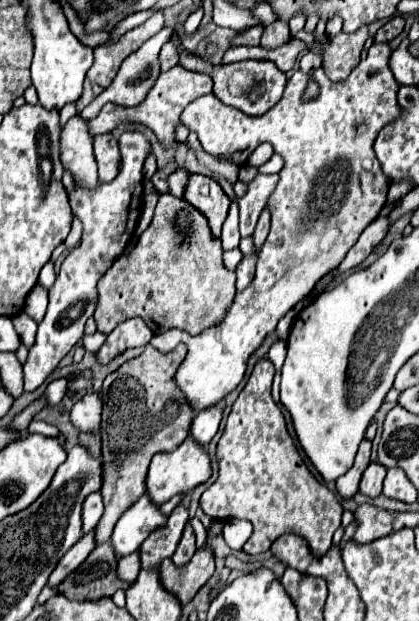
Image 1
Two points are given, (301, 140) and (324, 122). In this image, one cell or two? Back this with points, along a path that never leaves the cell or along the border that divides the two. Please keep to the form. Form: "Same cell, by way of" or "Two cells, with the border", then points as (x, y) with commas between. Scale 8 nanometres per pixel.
Same cell, by way of (315, 135)

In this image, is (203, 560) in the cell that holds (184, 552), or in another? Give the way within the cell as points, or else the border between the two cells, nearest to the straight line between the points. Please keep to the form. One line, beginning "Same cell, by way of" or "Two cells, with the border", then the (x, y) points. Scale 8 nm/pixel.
Two cells, with the border (171, 559), (176, 567), (183, 567), (189, 560), (192, 560), (196, 551)

